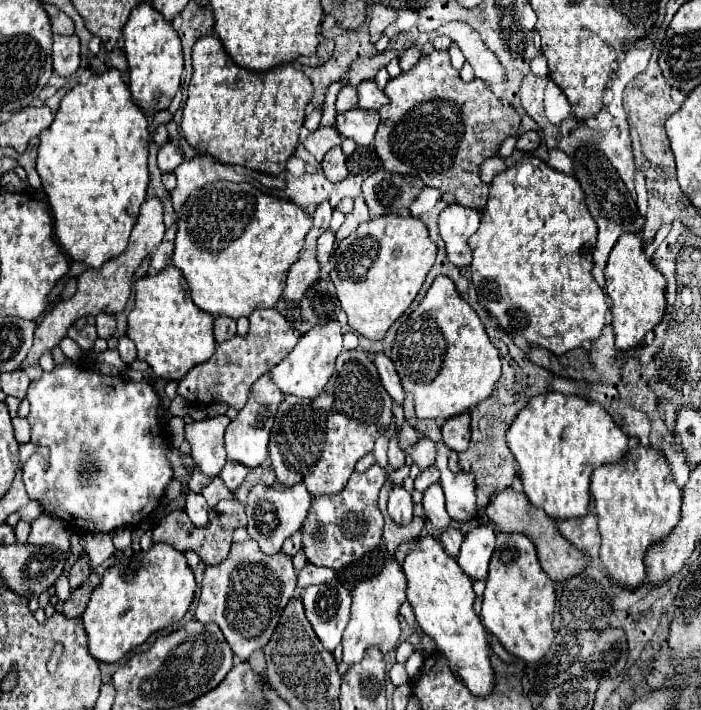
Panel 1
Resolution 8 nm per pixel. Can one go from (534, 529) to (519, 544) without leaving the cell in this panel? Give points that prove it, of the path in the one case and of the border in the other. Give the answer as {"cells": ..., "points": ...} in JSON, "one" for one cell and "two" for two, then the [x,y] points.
{"cells":"two","points":[[496,532],[519,532],[528,536],[536,547],[537,557],[542,570],[556,582]]}

